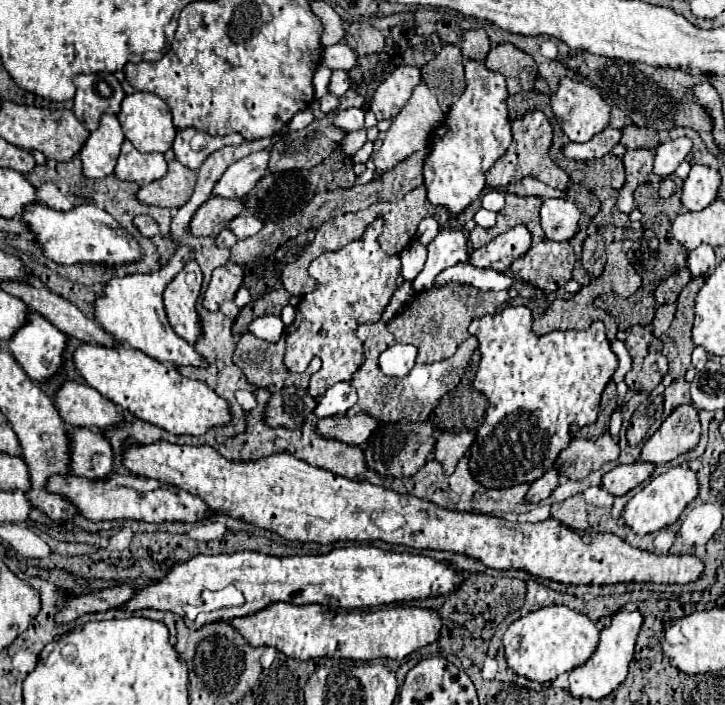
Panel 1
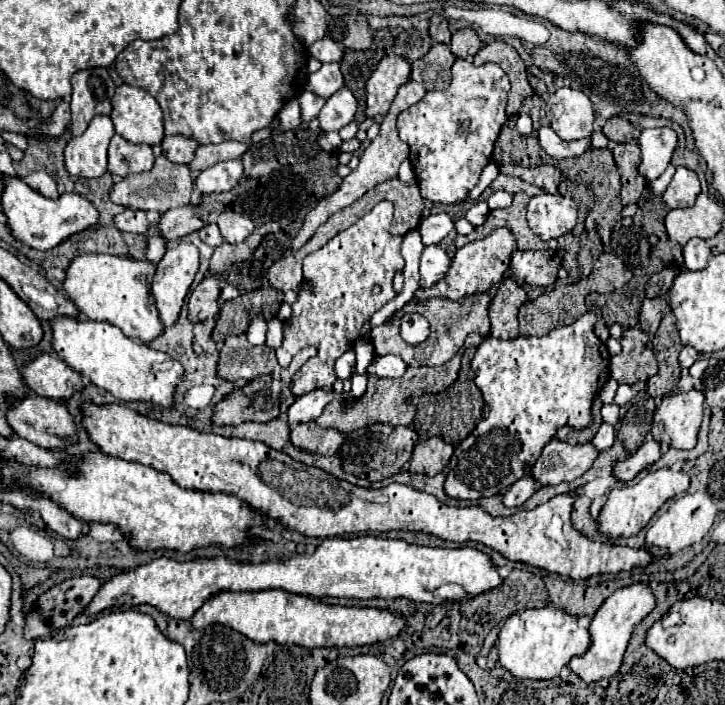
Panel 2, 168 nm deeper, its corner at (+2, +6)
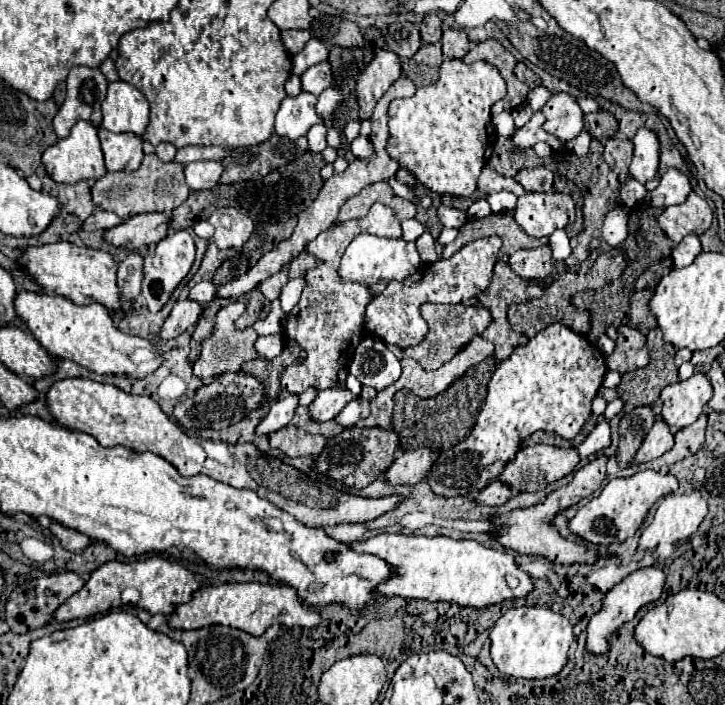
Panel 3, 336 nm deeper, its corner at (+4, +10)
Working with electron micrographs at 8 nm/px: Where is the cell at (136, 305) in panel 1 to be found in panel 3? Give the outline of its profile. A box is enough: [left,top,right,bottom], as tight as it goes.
[19,242,121,312]

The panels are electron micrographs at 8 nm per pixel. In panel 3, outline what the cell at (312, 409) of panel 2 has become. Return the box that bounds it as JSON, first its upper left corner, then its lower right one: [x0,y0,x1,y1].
[257,396,299,434]

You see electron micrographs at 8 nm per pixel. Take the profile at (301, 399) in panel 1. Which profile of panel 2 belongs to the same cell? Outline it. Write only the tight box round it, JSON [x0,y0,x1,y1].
[211,376,295,426]

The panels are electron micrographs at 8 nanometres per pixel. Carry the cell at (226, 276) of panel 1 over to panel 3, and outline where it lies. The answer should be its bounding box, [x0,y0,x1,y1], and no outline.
[161,298,203,340]

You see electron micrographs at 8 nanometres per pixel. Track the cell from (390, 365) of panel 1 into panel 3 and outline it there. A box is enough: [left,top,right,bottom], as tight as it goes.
[349,336,401,390]

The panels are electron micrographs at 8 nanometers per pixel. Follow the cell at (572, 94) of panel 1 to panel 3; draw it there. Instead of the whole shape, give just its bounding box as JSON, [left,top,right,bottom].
[541,92,583,142]

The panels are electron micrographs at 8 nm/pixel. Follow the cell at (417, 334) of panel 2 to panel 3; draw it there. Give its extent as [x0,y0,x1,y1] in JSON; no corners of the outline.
[365,236,503,348]

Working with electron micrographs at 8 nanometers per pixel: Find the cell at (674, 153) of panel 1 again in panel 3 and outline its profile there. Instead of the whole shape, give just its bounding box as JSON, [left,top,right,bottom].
[629,128,659,184]

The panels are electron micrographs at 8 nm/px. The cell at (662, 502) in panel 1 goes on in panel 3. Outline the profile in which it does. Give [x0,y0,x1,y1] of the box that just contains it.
[569,470,679,546]

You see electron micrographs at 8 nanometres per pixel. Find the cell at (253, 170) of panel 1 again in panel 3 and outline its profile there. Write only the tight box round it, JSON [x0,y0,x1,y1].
[185,162,223,190]

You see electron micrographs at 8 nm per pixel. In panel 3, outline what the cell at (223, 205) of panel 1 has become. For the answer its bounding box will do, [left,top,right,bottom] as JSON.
[105,212,171,250]

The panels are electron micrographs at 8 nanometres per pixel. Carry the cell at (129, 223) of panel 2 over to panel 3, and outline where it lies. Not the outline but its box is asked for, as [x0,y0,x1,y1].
[83,208,123,232]

